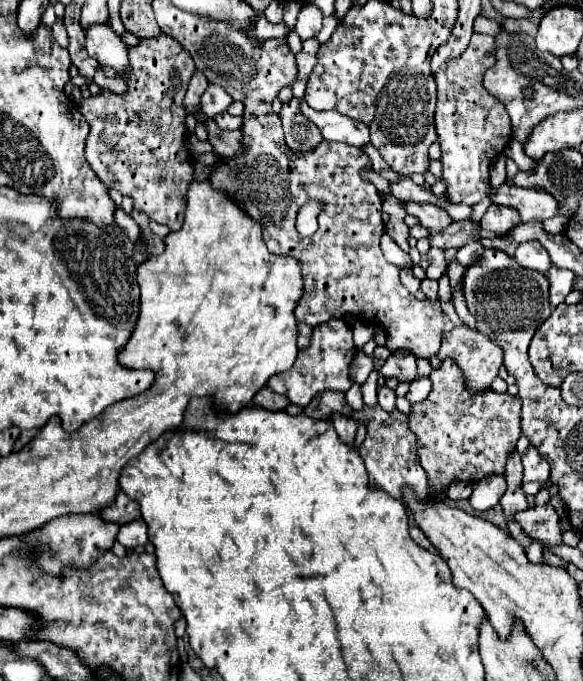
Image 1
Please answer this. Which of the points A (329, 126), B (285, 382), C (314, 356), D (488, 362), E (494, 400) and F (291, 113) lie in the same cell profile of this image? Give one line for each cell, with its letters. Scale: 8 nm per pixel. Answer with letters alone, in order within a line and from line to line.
A
B C
D
E
F

